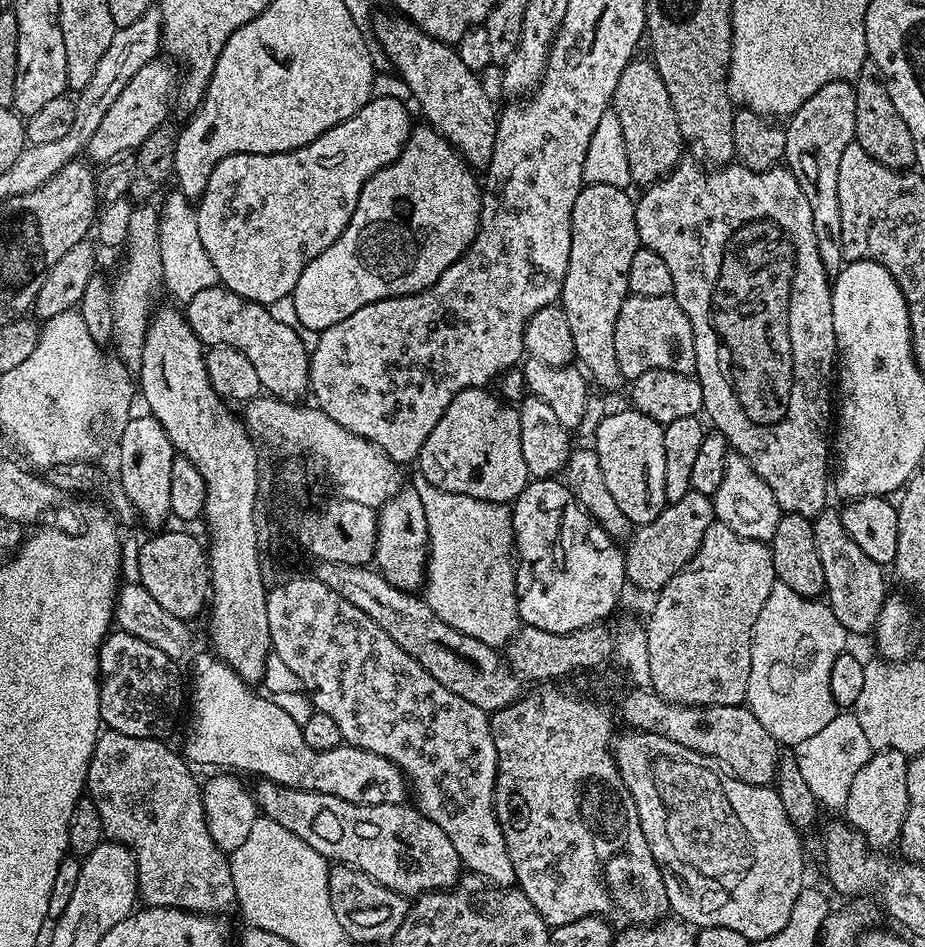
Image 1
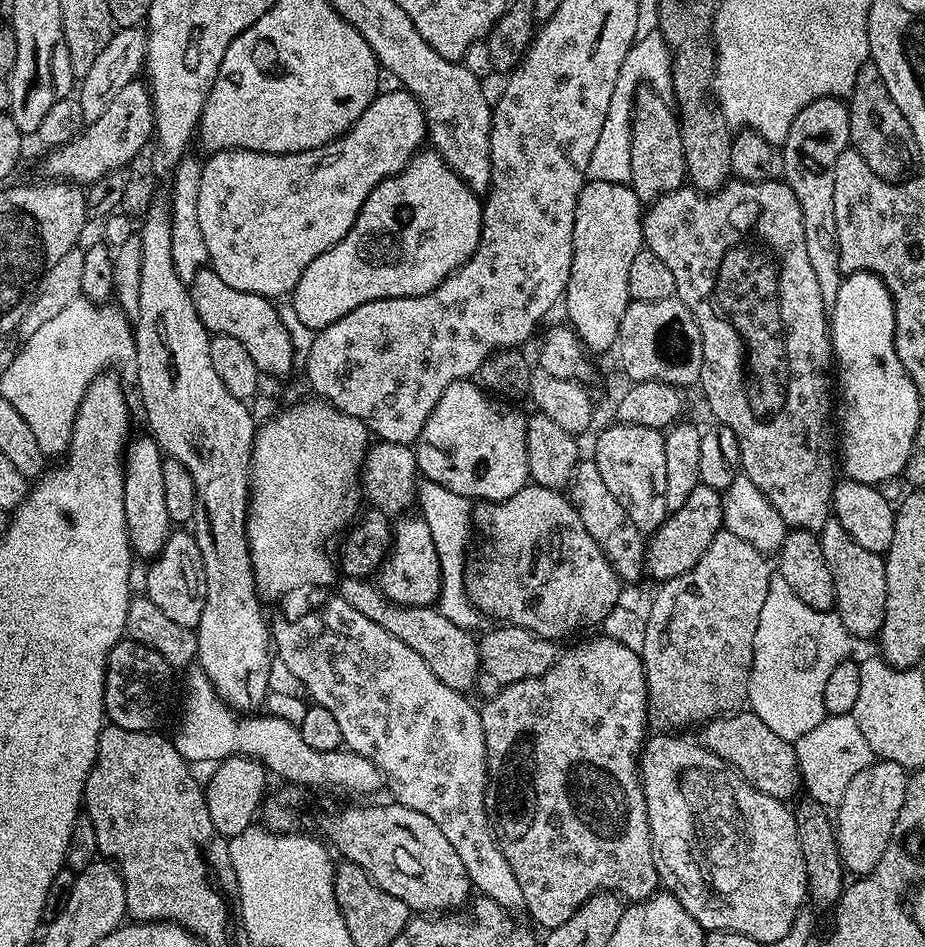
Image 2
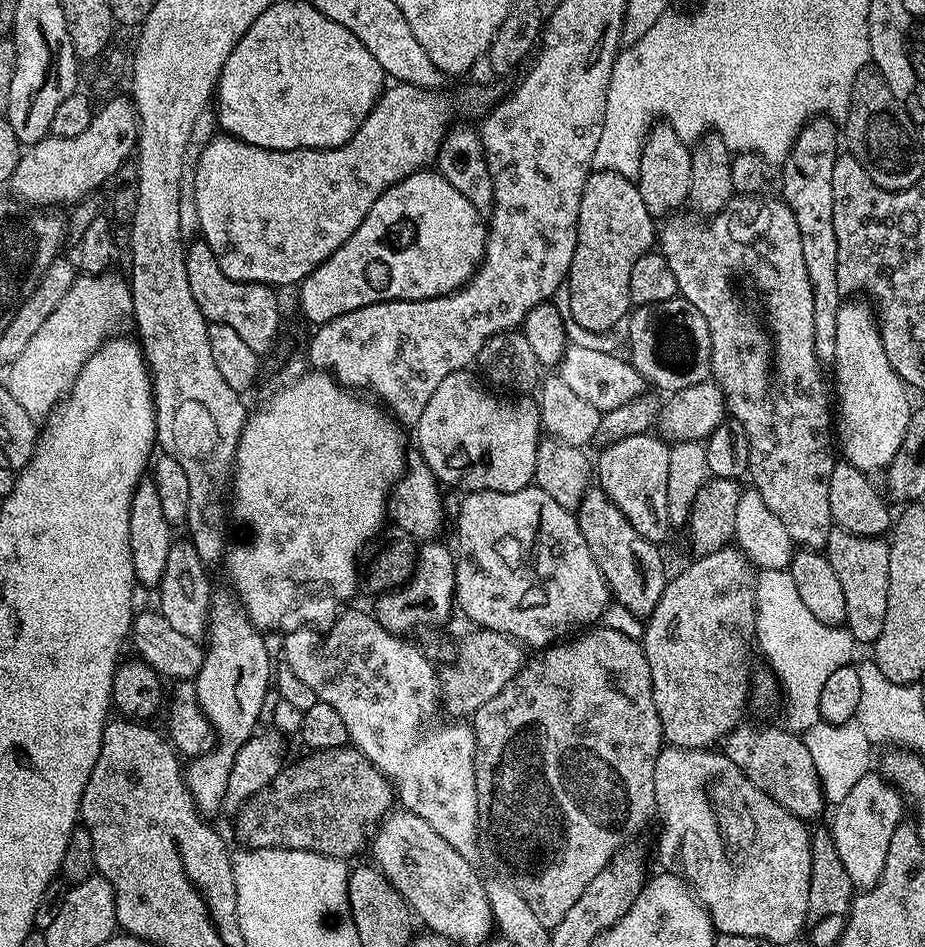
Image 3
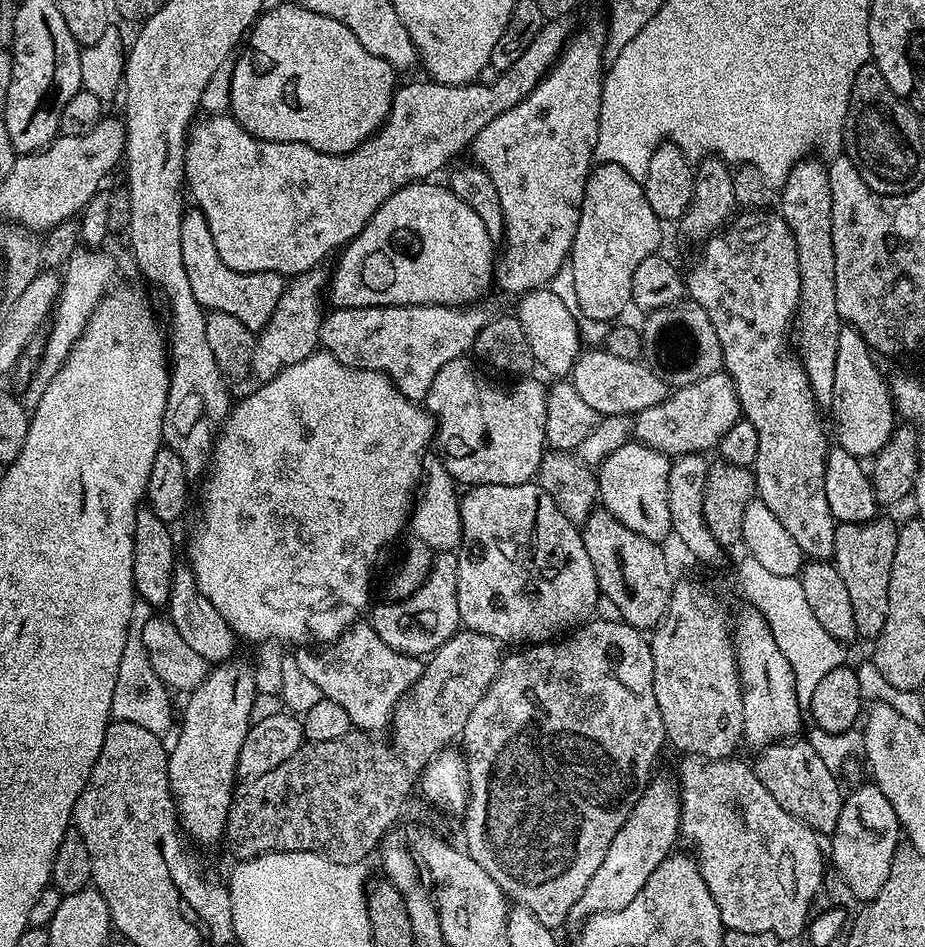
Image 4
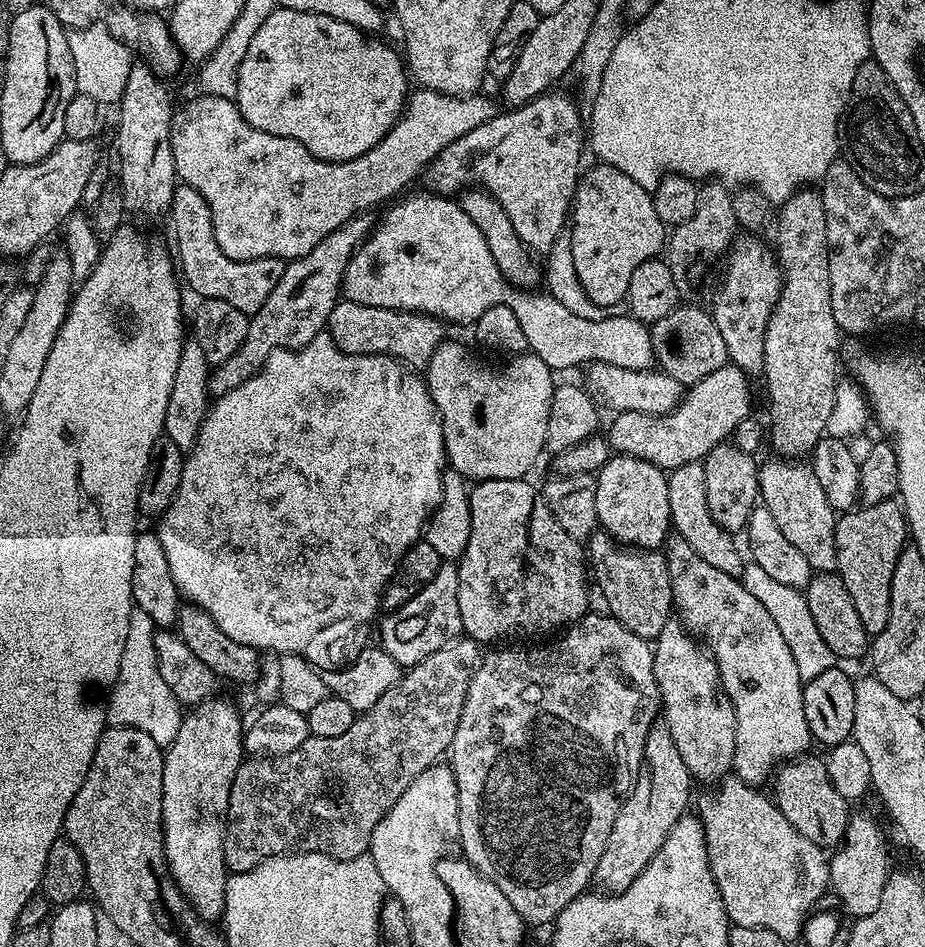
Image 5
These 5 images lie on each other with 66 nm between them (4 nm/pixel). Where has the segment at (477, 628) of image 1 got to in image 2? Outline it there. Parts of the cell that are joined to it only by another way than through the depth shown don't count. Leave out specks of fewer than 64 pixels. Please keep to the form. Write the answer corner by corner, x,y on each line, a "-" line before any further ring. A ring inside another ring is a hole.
421,479
418,484
418,512
424,517
426,526
430,526
430,538
434,538
434,547
438,550
438,560
442,566
442,590
438,607
442,615
450,618
454,626
476,630
482,621
482,614
472,607
472,599
464,585
464,570
469,559
468,543
474,533
473,501
462,494
454,494
454,490
446,490
446,486
438,486
438,482

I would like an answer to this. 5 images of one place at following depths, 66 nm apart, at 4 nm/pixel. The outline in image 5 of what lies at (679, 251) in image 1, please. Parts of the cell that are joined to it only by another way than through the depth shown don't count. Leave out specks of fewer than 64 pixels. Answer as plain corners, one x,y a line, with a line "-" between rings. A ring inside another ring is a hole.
747,234
733,239
723,265
724,281
710,305
712,321
718,326
718,334
722,334
722,342
726,342
729,361
749,374
763,373
766,326
772,307
780,297
782,277
778,256
775,251
767,252
764,244
763,239
-
792,458
771,459
766,461
765,464
763,461
759,465
759,499
762,501
762,507
770,510
778,530
782,530
782,534
786,534
787,540
801,552
802,558
806,558
806,562
810,562
813,573
836,572
836,563
838,562
838,554
836,553
836,521
838,513
835,508
830,506
830,502
826,502
826,494
814,474
811,463
797,462

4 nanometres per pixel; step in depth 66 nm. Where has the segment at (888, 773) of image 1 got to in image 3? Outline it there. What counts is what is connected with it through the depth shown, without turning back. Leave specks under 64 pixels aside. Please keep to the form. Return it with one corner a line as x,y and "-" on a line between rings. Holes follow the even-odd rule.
870,770
862,778
858,778
854,790
842,798
840,804
835,805
836,817
830,823
830,831
834,838
834,846
838,846
838,858
842,858
842,866
846,866
846,874
850,874
853,889
863,890
873,888
882,874
882,866
886,866
886,850
890,850
890,838
894,830
902,823
900,816
904,812
902,796
899,791
883,775
875,776
875,771

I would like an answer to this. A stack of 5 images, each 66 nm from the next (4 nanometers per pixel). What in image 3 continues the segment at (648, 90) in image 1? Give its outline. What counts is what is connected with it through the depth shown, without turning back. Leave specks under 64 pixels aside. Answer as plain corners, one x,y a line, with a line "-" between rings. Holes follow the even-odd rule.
667,122
653,123
647,136
644,137
642,154
638,162
638,174
634,177
638,186
638,194
642,194
642,202
646,202
646,210
654,218
664,218
685,207
690,194
690,158
692,148

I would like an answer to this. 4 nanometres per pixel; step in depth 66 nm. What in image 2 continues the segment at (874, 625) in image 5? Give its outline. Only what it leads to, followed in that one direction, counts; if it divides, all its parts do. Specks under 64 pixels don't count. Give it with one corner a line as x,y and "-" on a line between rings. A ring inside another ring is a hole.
834,518
824,523
818,533
822,546
822,558
826,558
826,566
830,566
830,574
834,578
834,594
836,595
835,612
842,618
842,626
846,626
849,637
868,640
879,637
880,627
886,618
886,566
884,556
874,550
866,550
842,530
842,526

